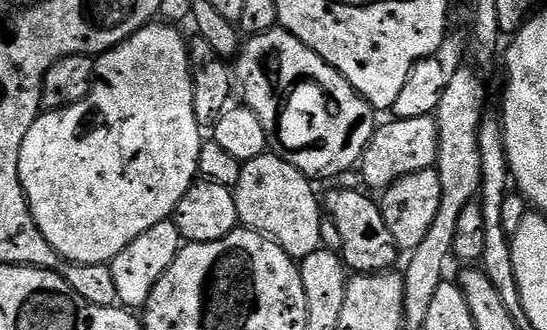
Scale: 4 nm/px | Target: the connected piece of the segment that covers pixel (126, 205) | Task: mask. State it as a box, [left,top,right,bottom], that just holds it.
[18,25,202,264]

